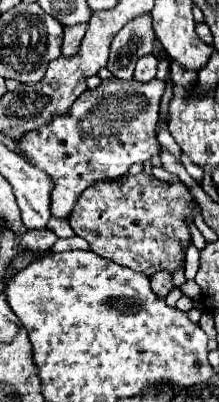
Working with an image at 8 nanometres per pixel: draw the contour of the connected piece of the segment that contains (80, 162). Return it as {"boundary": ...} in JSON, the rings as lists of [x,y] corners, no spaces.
{"boundary":[[[108,79],[102,81],[98,89],[88,89],[84,93],[84,99],[78,99],[72,105],[72,115],[68,119],[52,119],[48,127],[42,127],[40,131],[32,131],[20,139],[18,147],[30,157],[30,163],[40,167],[52,177],[54,189],[52,189],[52,215],[66,219],[76,205],[76,199],[84,193],[86,187],[92,183],[104,181],[104,179],[116,179],[128,171],[132,163],[144,163],[150,161],[152,155],[158,155],[158,143],[156,143],[156,123],[158,123],[158,111],[160,111],[160,99],[164,95],[164,81],[152,79],[152,83],[138,83],[134,79],[122,81],[122,79]]]}

